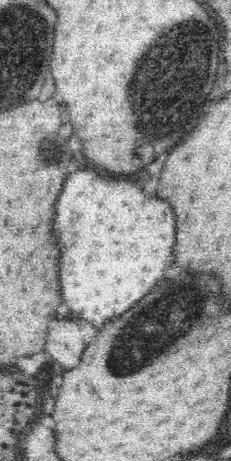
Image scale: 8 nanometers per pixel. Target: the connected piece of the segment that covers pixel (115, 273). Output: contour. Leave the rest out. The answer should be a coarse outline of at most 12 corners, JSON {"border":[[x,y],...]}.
{"border":[[78,170],[56,202],[60,290],[97,330],[154,290],[172,206]]}

